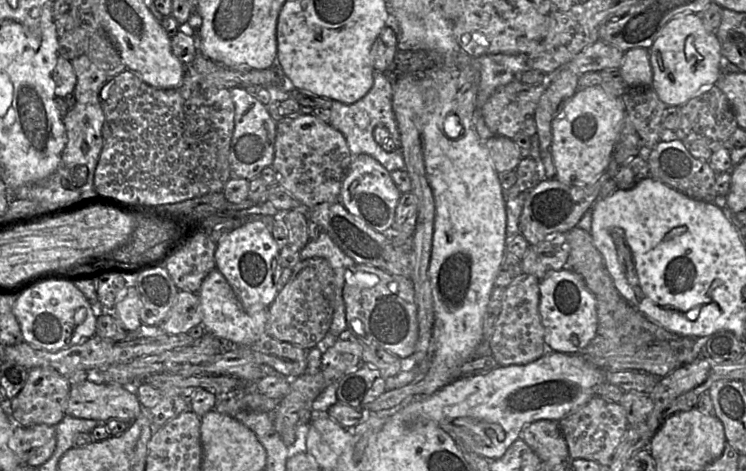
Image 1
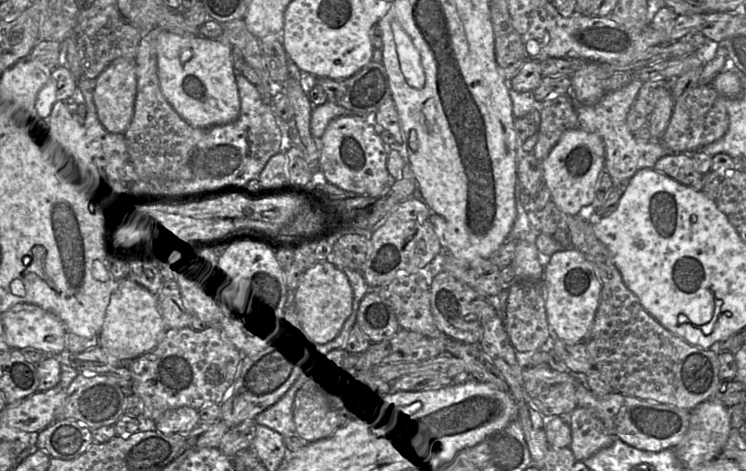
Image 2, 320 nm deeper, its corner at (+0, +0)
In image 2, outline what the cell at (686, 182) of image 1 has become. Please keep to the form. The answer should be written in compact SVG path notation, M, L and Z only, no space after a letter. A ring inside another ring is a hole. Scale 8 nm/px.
M689 154L666 155L655 163L653 169L696 191L703 189L703 174L696 170Z

